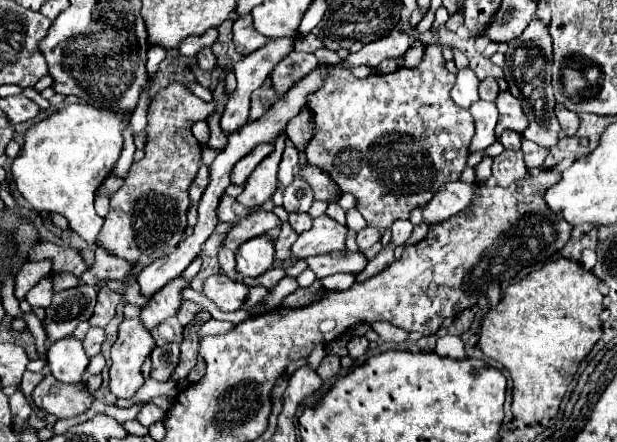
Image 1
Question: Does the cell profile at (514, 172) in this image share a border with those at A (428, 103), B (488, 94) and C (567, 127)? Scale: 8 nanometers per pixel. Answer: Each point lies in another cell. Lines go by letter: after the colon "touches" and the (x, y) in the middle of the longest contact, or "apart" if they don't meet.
A: apart
B: apart
C: apart

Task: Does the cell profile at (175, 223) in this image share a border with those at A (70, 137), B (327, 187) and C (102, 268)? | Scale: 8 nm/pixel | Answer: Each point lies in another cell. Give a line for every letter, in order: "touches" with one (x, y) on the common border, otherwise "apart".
A: touches (99, 232)
B: apart
C: touches (116, 255)

